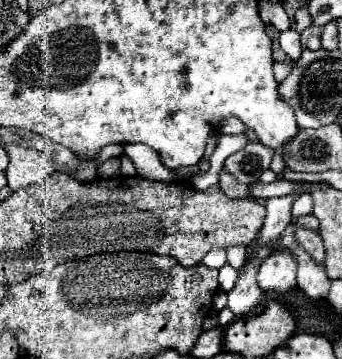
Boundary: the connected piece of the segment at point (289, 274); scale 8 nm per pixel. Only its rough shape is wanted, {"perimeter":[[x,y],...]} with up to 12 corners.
{"perimeter":[[269,255],[257,273],[267,293],[287,293],[297,285],[291,255]]}

